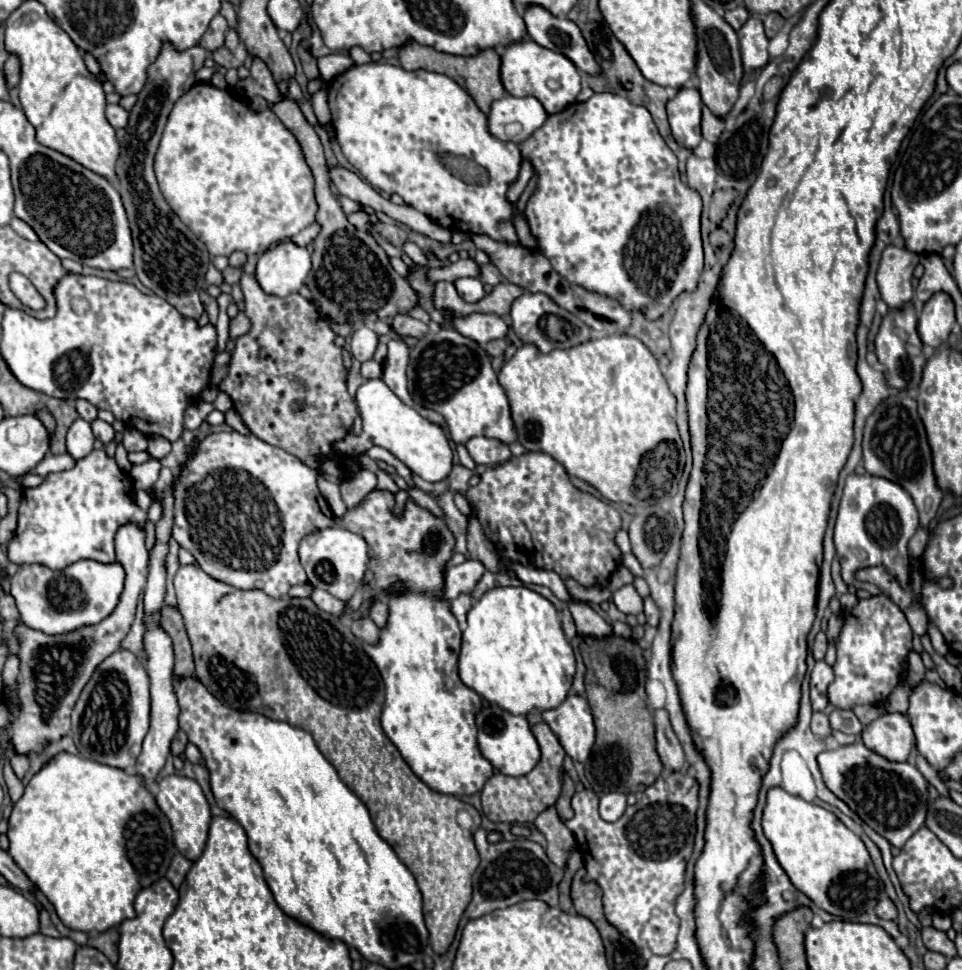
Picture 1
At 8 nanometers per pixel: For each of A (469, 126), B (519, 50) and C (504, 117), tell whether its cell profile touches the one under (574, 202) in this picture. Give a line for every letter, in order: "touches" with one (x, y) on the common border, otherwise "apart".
A: touches (520, 151)
B: touches (562, 109)
C: touches (535, 130)

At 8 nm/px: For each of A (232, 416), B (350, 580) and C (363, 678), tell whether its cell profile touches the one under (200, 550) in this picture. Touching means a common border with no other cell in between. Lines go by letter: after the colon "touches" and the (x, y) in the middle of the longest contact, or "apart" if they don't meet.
A: touches (241, 433)
B: touches (298, 545)
C: touches (238, 587)

